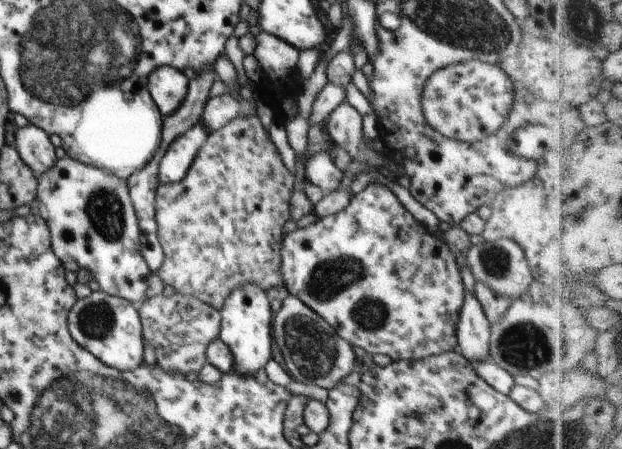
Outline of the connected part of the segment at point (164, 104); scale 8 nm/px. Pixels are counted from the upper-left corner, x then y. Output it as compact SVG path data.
M161 66L149 76L147 87L164 117L175 113L188 94L189 78L178 69Z

